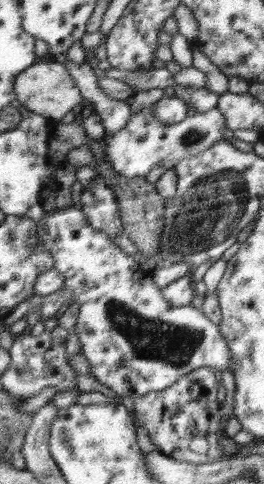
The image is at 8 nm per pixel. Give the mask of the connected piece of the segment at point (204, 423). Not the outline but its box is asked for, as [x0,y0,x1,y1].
[133,367,223,465]

